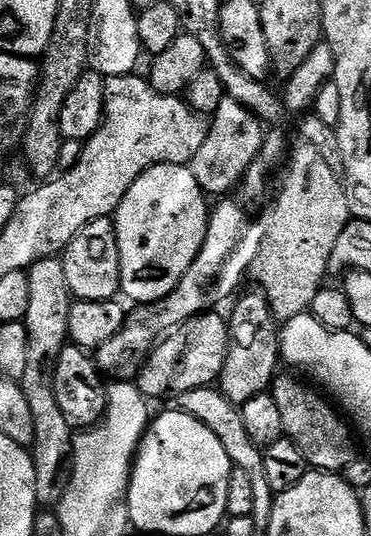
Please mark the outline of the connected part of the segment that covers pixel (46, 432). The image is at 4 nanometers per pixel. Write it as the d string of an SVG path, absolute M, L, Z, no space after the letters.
M44 259L29 268L31 281L31 301L27 304L27 317L23 321L27 329L27 373L23 373L20 385L23 397L27 397L27 406L35 420L35 441L31 448L35 465L35 493L42 508L53 509L63 501L67 485L73 472L73 441L75 432L67 425L63 412L55 401L53 374L59 361L59 353L69 343L67 317L71 313L74 298L69 293L67 273L63 273L61 259Z

